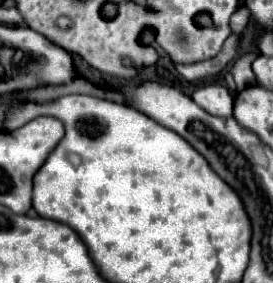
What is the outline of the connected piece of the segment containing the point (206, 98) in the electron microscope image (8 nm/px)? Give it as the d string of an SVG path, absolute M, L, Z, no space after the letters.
M221 84L201 86L201 90L193 92L193 100L203 110L207 110L209 114L215 114L219 118L227 118L227 116L233 114L233 96Z

